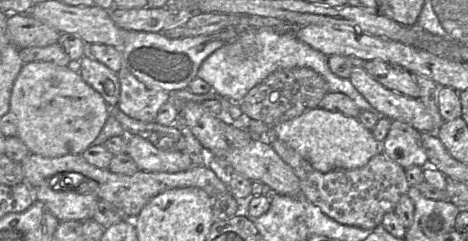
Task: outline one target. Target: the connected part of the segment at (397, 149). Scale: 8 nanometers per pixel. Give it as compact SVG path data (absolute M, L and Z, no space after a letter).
M392 120L390 130L381 143L381 152L401 167L428 166L428 157L422 144L422 133L411 125Z

